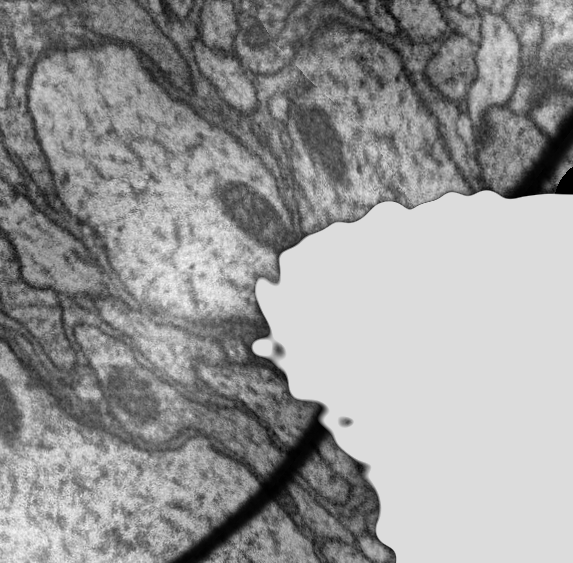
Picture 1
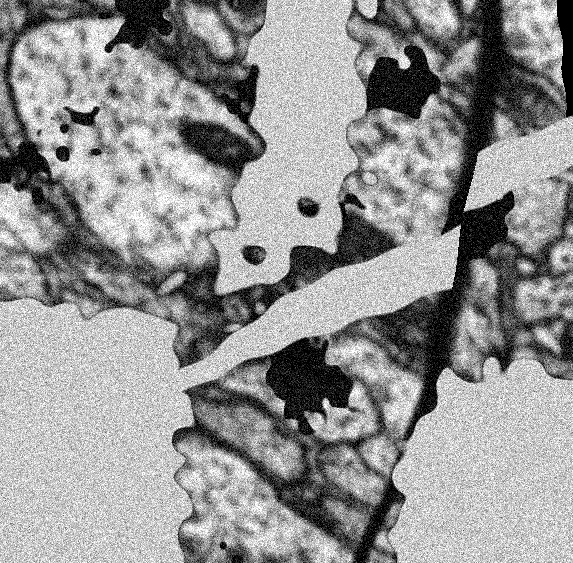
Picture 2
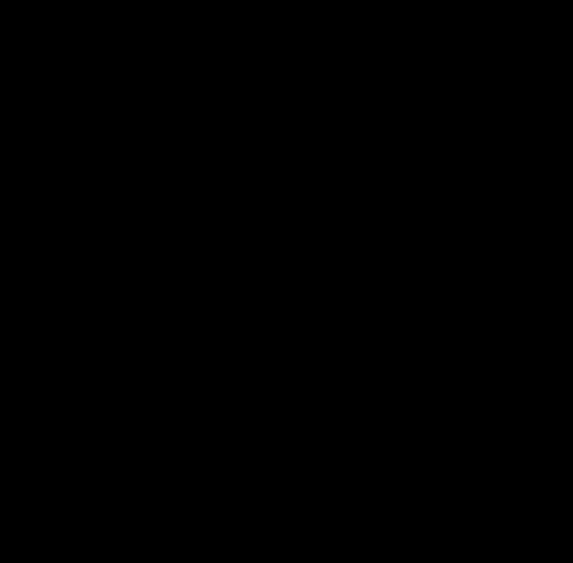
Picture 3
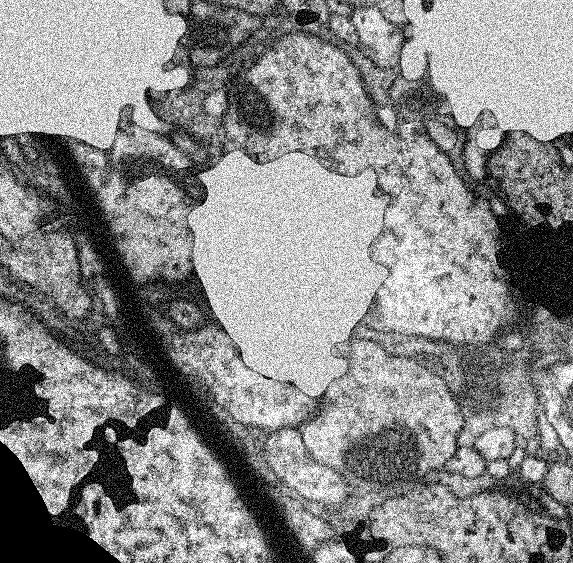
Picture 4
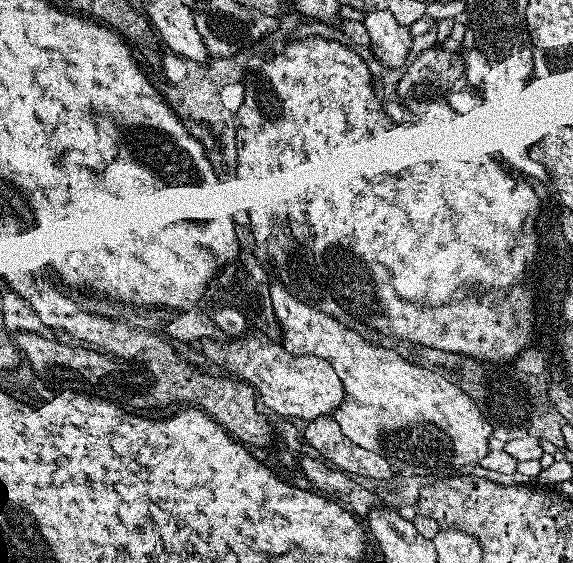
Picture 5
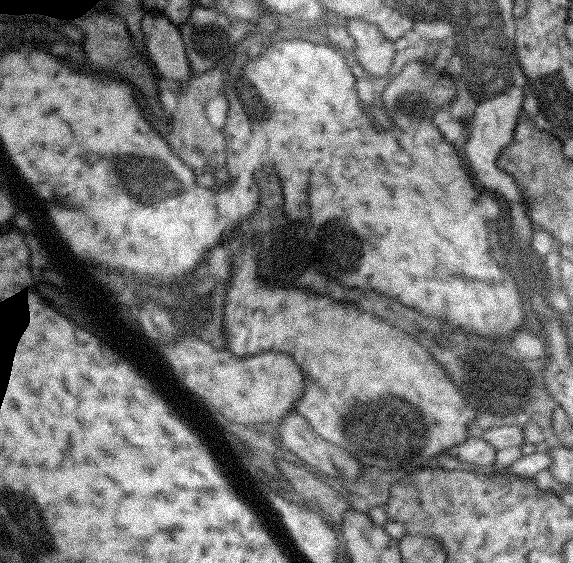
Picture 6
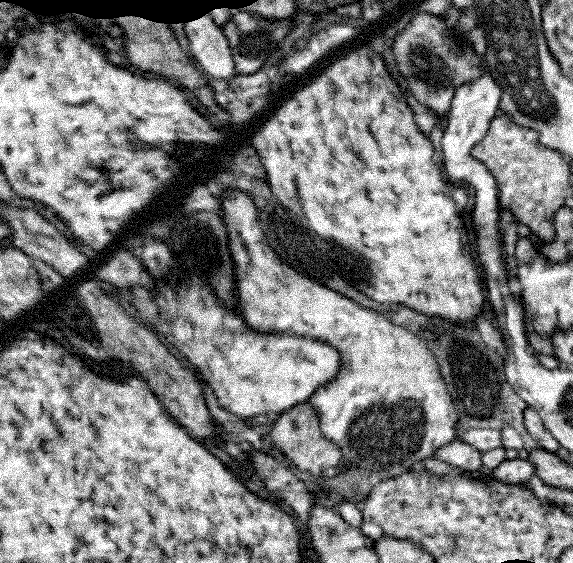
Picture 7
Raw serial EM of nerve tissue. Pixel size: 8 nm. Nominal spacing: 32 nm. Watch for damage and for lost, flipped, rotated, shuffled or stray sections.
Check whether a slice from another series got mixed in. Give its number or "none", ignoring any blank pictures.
none

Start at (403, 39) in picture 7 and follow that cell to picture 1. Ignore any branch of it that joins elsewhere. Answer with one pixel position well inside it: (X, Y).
(453, 68)

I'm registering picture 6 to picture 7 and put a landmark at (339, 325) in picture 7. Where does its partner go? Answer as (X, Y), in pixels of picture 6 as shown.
(295, 332)

